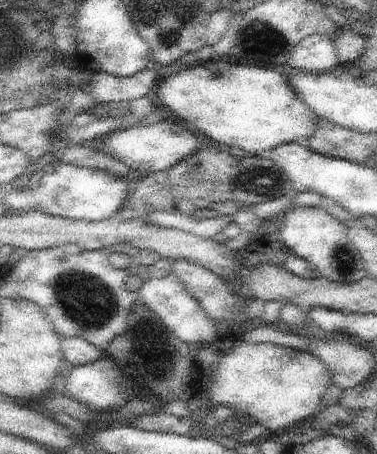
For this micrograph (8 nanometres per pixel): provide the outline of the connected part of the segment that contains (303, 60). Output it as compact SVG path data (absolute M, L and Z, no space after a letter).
M318 33L307 36L295 46L288 64L292 68L306 69L307 72L318 74L342 66L334 40Z

